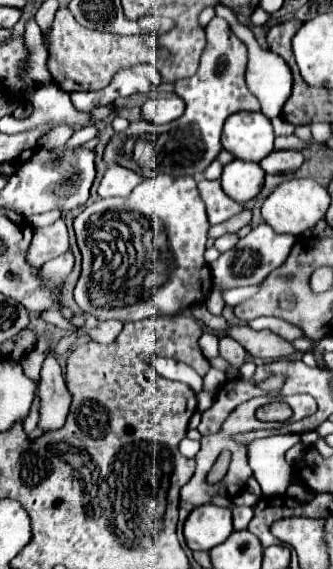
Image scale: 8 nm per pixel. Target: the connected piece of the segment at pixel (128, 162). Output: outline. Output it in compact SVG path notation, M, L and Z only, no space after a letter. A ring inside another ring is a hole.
M212 18L206 26L206 46L198 72L192 78L184 78L174 84L176 94L186 102L184 114L164 126L152 128L144 124L144 120L136 120L130 122L124 132L114 132L104 148L106 166L118 164L140 174L142 178L154 178L158 174L202 176L222 150L220 134L224 120L240 110L258 110L258 100L244 82L246 62L246 44L238 42L224 18Z

